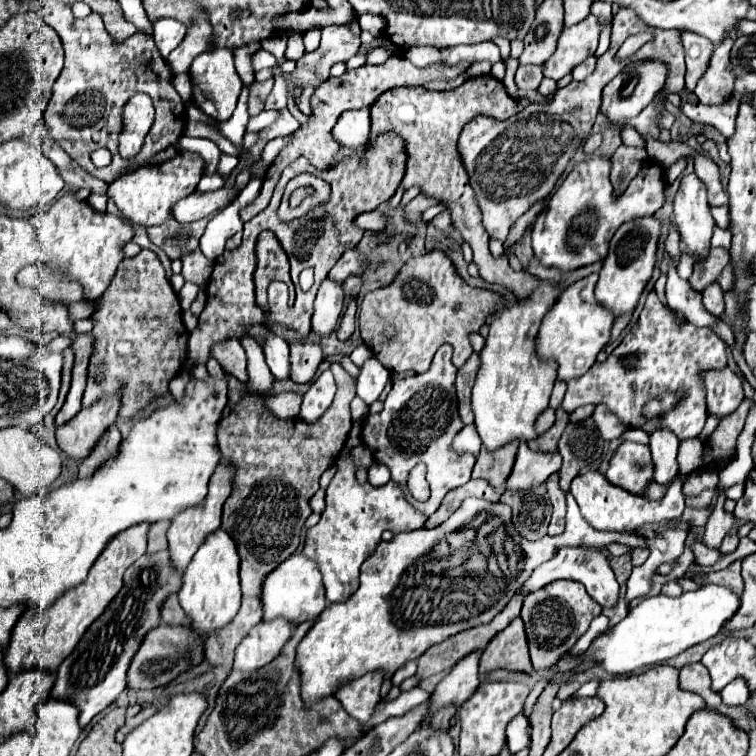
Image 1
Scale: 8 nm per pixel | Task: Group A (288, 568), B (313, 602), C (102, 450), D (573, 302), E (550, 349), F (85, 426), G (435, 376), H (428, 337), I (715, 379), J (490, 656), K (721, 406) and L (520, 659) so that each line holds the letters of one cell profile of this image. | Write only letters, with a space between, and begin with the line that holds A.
A B
C
D E
F
G
H
I K
J L

